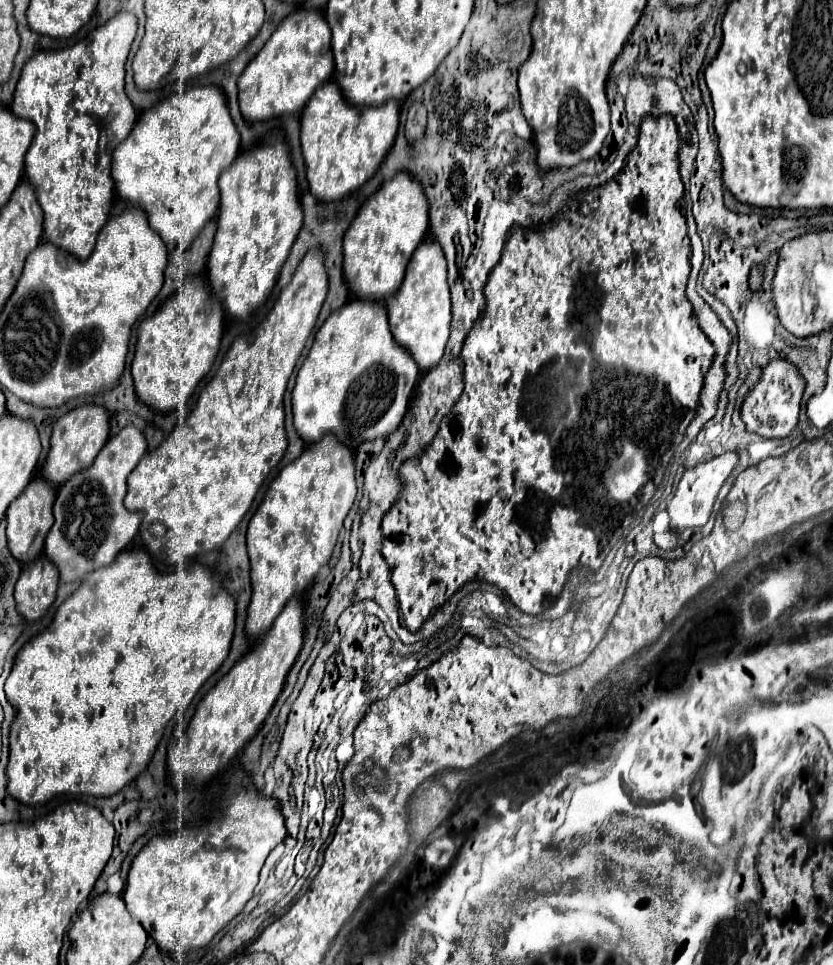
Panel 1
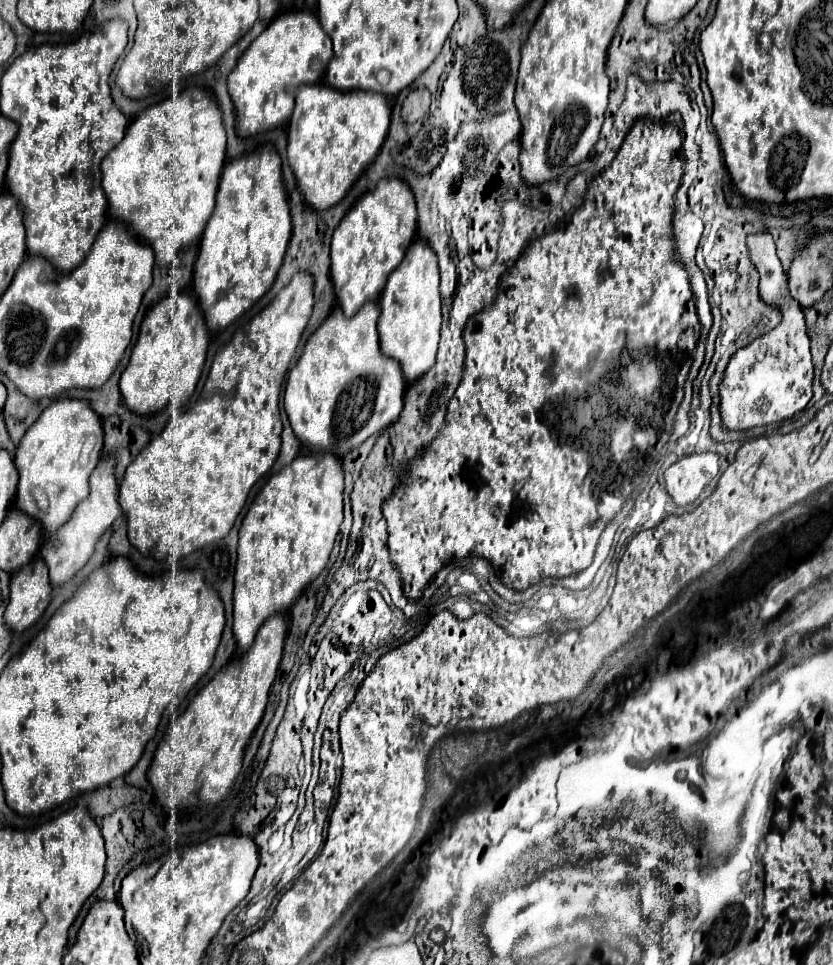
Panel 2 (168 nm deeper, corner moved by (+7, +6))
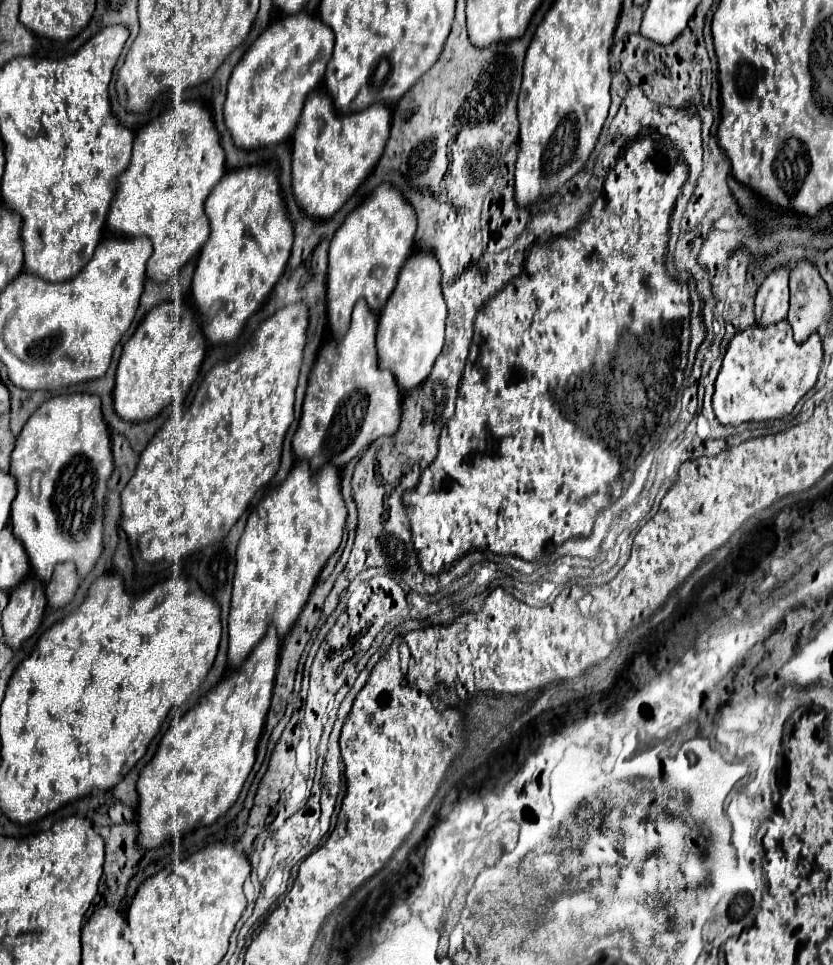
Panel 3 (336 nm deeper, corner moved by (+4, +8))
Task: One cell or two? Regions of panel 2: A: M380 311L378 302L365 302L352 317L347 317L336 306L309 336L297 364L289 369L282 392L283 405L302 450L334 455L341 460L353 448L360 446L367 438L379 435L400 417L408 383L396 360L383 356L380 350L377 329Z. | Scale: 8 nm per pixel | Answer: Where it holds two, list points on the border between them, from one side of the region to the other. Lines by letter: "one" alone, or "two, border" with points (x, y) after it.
A: one

